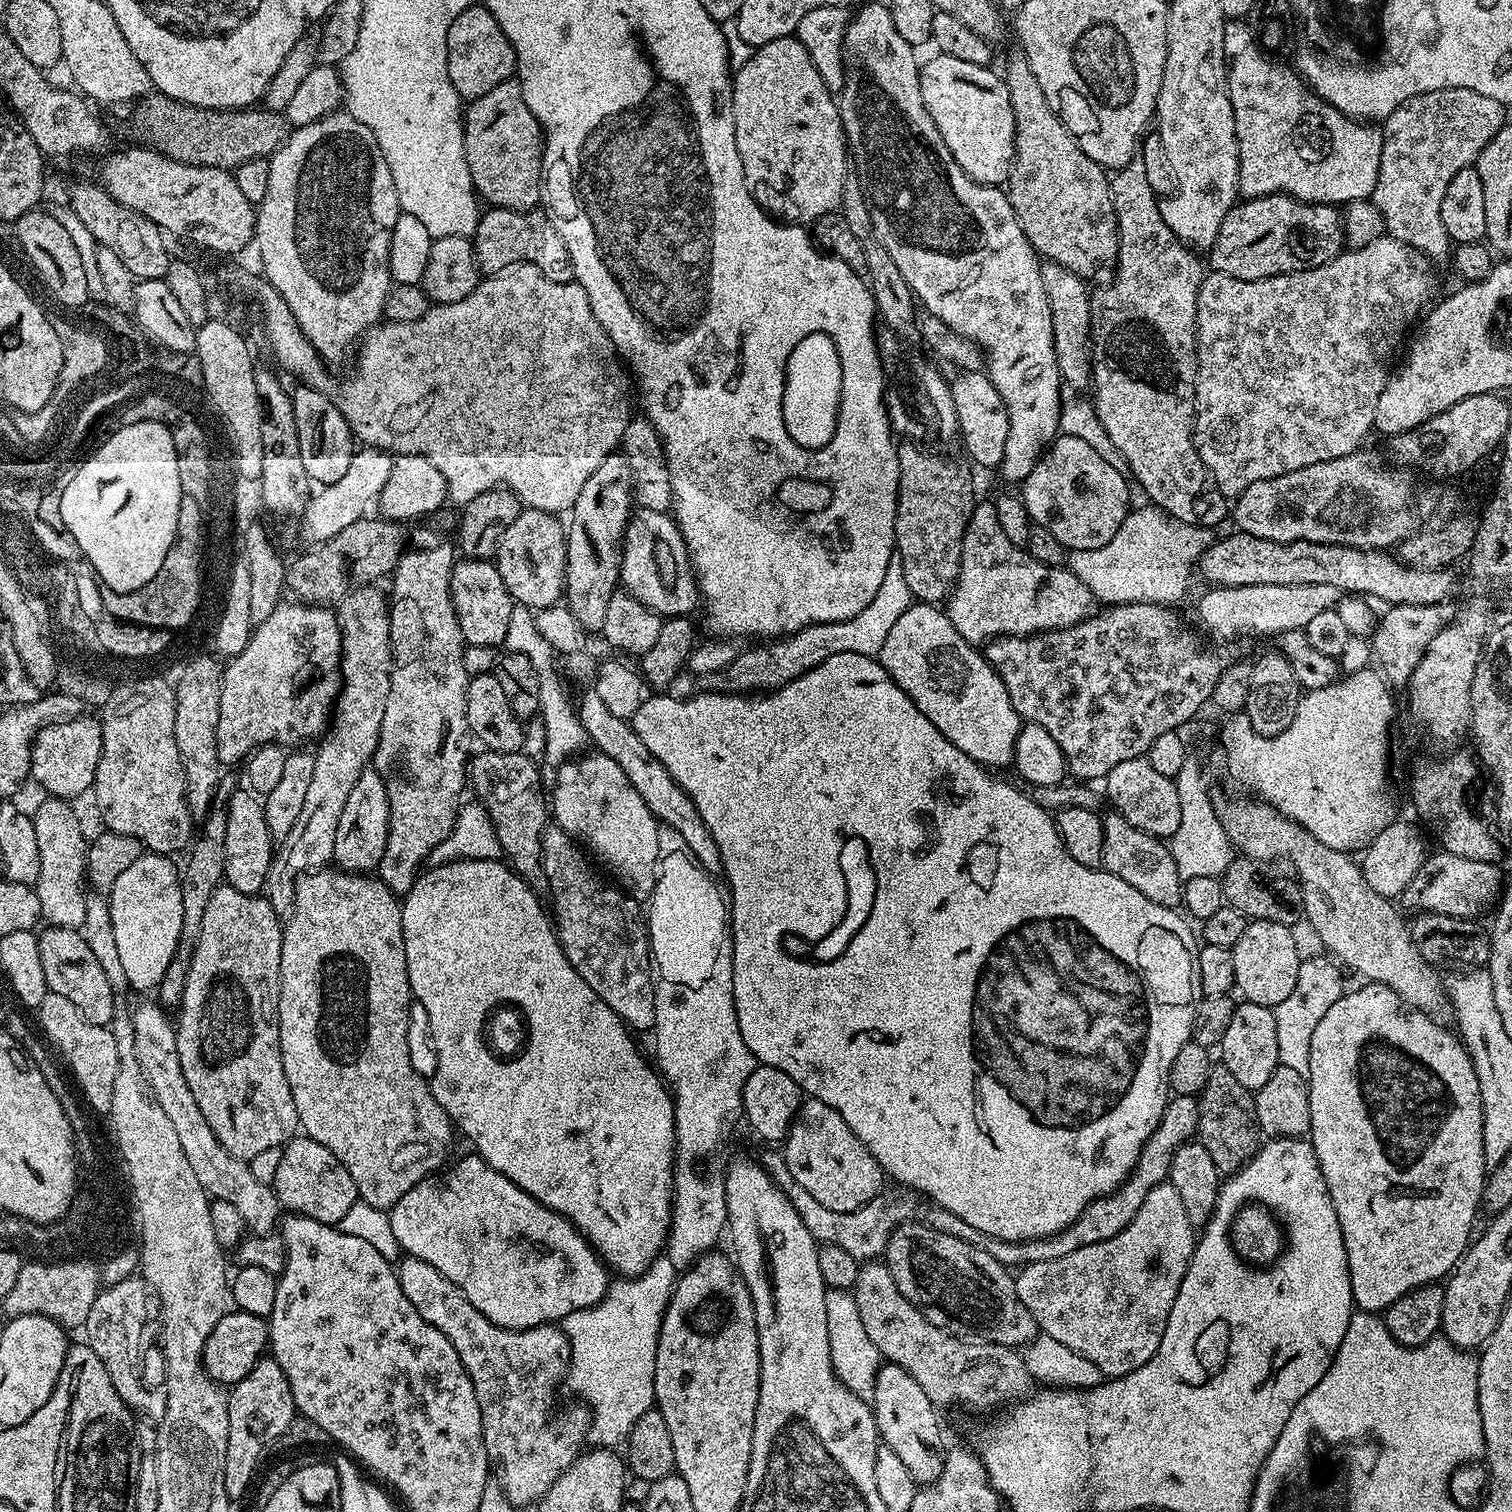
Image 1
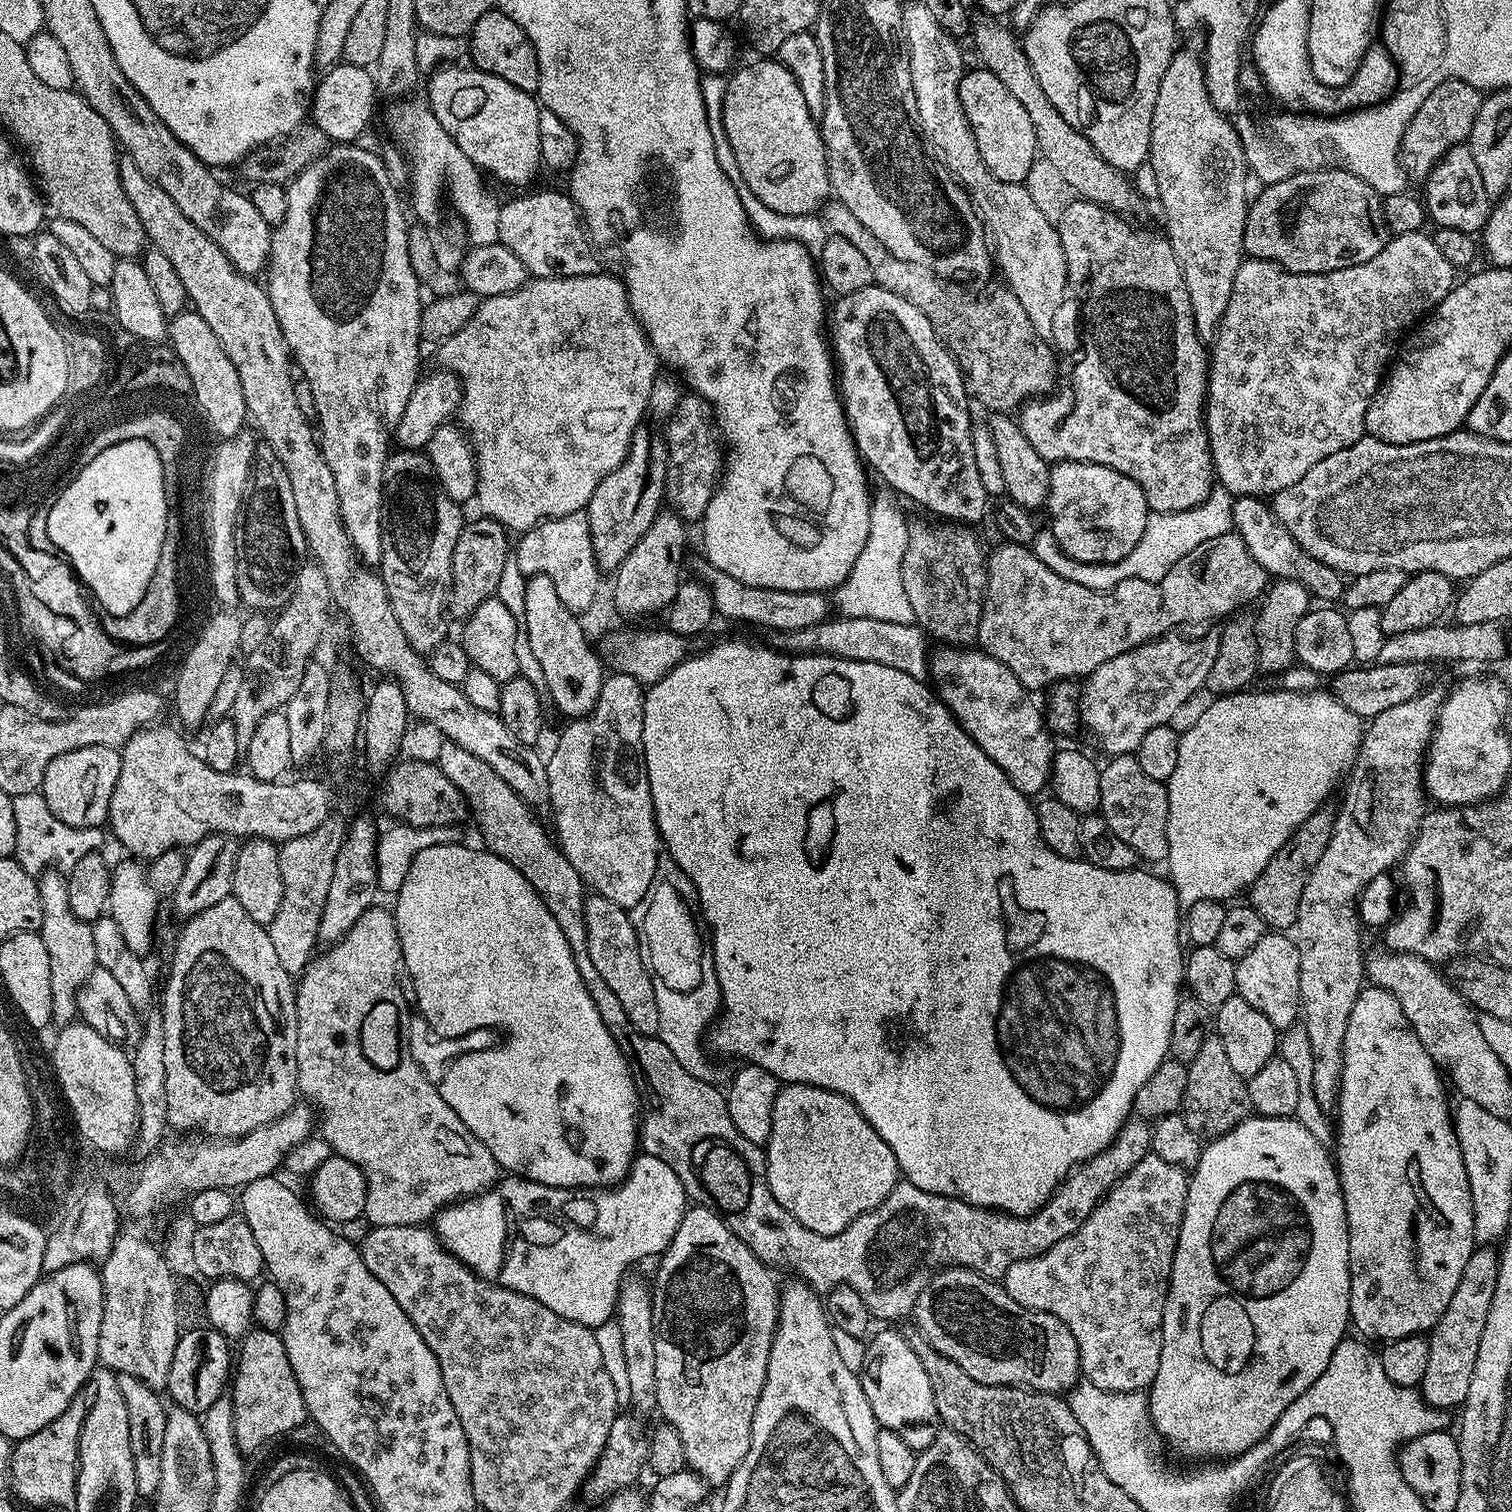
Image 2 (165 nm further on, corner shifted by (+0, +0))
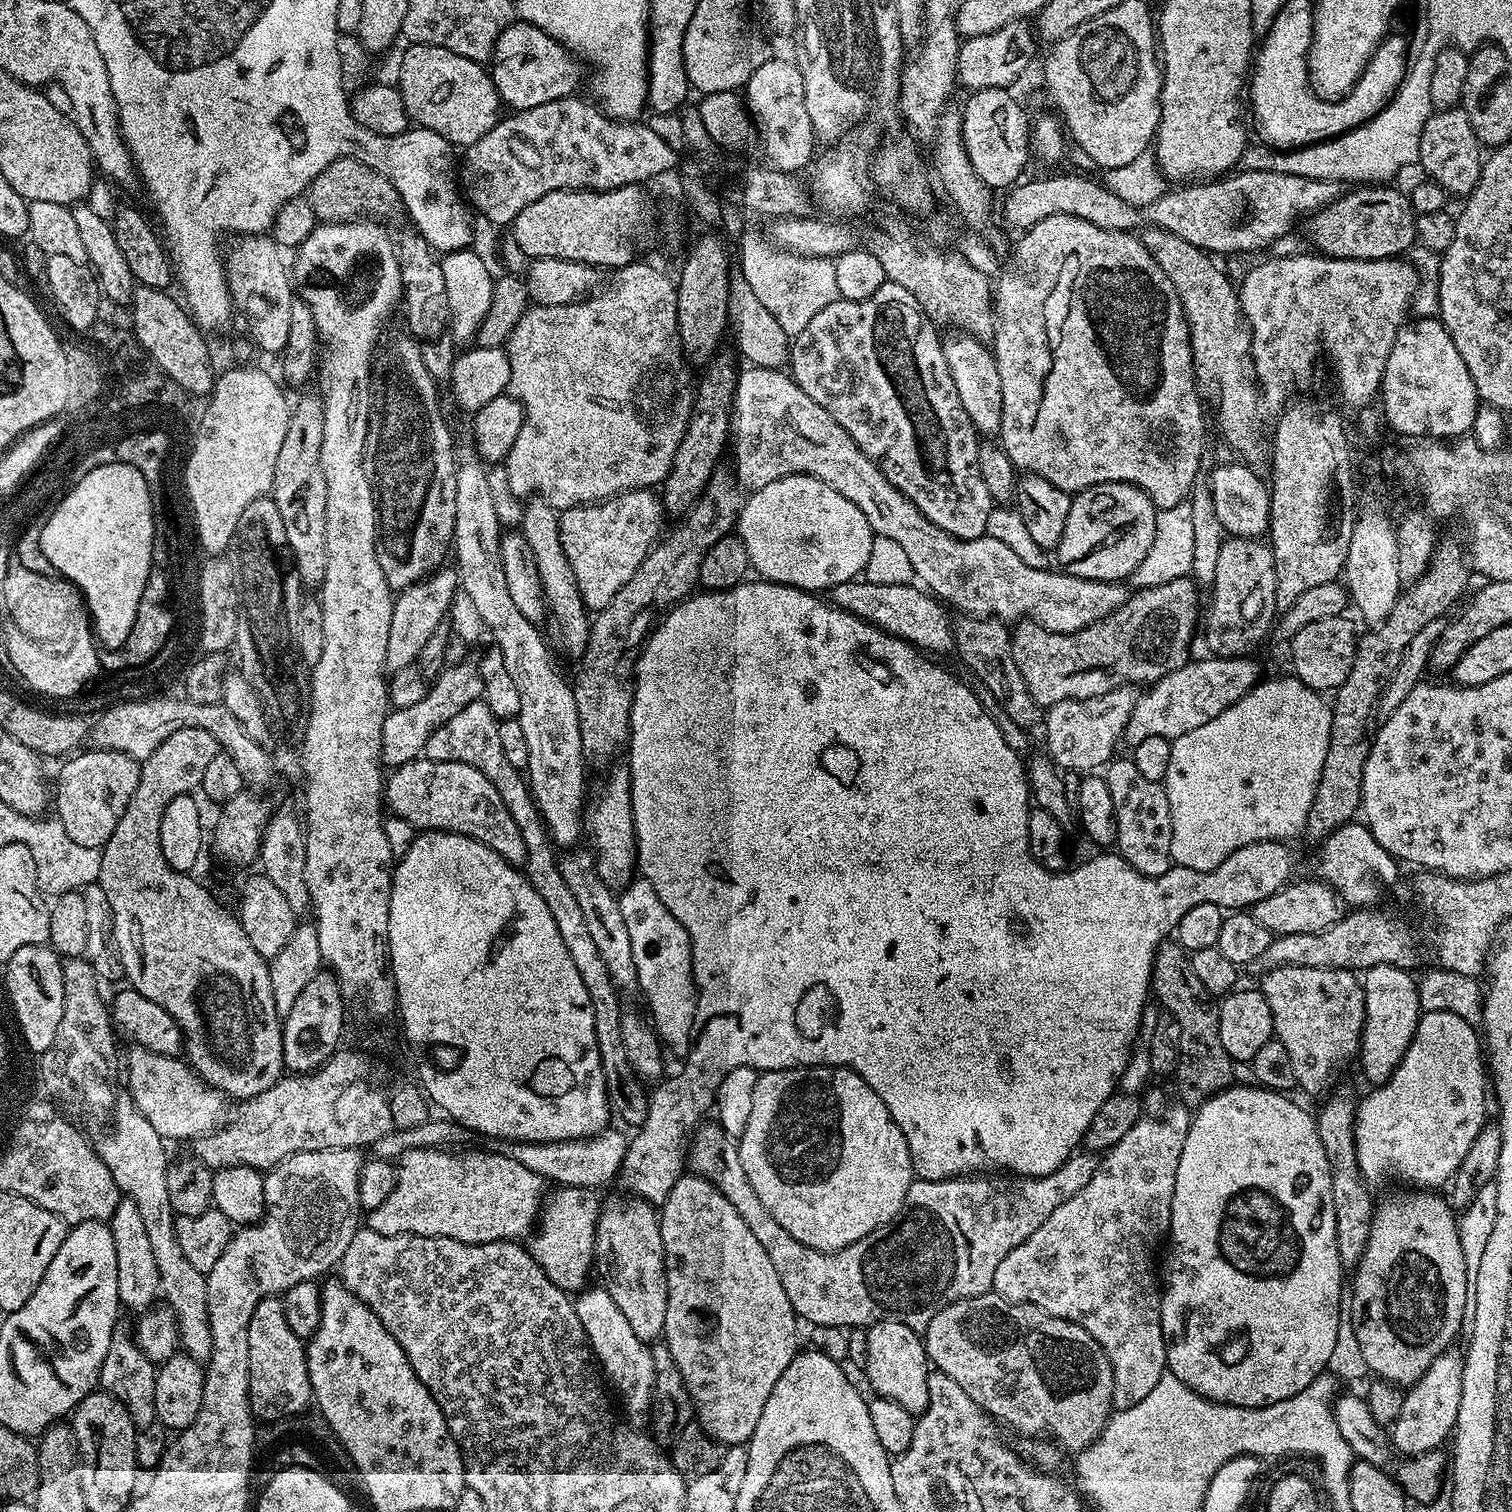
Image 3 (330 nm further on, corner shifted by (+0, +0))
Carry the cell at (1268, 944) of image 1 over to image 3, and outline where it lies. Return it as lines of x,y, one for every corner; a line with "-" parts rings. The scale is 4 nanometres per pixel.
1282,966
1263,973
1258,991
1270,1005
1270,1014
1274,1018
1272,1027
1275,1039
1286,1046
1286,1054
1290,1054
1290,1062
1294,1062
1294,1074
1299,1091
1309,1092
1316,1096
1319,1092
1329,1091
1328,1083
1336,1072
1336,1067
1343,1060
1357,1055
1360,1050
1360,1035
1364,1029
1366,1018
1366,1002
1364,986
1355,971
1347,968
1311,968
1310,966

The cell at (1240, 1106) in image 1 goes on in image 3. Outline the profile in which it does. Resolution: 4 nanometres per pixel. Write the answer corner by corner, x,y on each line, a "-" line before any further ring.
1165,942
1156,949
1156,960
1152,963
1151,991
1160,999
1159,1007
1172,1015
1180,1031
1180,1053
1174,1073
1179,1103
1195,1110
1211,1096
1224,1091
1233,1083
1234,1061
1222,1046
1222,1033
1218,1031
1220,1006
1217,997
1202,986
1198,974
1194,974
1189,953
1175,942

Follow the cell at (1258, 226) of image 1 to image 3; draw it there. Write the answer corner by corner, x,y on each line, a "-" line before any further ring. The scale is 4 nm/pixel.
1356,186
1353,190
1345,191
1343,196
1338,197
1334,202
1327,204
1322,210
1313,212
1310,219
1307,221
1308,232
1312,235
1312,244
1317,253
1325,256
1332,256
1336,260
1390,260
1393,258
1400,258
1405,255
1417,243
1416,238
1416,218
1417,215
1412,211
1412,201
1407,195
1404,196
1400,192
1395,192
1394,189
1388,188
1392,186

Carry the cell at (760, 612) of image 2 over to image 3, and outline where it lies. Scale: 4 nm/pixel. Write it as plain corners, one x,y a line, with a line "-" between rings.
863,578
847,580
830,590
830,603
868,624
878,626
891,636
907,640
925,653
953,651
954,620
948,617
949,609
931,592
915,583
883,584

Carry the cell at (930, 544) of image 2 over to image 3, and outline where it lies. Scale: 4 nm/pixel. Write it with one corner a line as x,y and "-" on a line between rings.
960,618
954,624
954,652
960,655
960,660
977,676
979,687
990,690
997,699
998,706
1006,710
1018,726
1027,730
1032,730
1036,724
1039,725
1042,720
1042,709
1040,705
1032,700
1030,690
1026,682
1022,682
1022,674
1018,674
1018,666
1014,666
1014,654
1012,653
1012,638
1010,628
1005,621
999,618

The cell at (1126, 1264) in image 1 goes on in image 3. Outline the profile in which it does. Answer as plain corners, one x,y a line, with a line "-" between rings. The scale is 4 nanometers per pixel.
1172,1102
1169,1103
1164,1116
1141,1118
1116,1145
1103,1153
1102,1159
1096,1165
1094,1178
1090,1178
1090,1182
1086,1182
1086,1186
1082,1186
1082,1190
1078,1190
1078,1194
1074,1194
1074,1198
1070,1198
1070,1202
1062,1202
1062,1206
1058,1206
1058,1210
1054,1210
1054,1214
1050,1214
1050,1218
1046,1218
1046,1222
1042,1222
1042,1226
1038,1226
1038,1230
1034,1230
1034,1234
1030,1234
1030,1238
1026,1238
1026,1242
1022,1242
1022,1246
1014,1246
1014,1250
1010,1250
1010,1254
1006,1254
1006,1258
1002,1258
998,1270
994,1270
992,1291
997,1296
1006,1298
1015,1304
1033,1304
1058,1318
1074,1322
1078,1326
1082,1326
1082,1330
1086,1330
1086,1334
1090,1334
1090,1338
1094,1338
1094,1342
1098,1342
1098,1346
1102,1346
1114,1374
1112,1406
1117,1412
1130,1410
1130,1406
1138,1406
1138,1402
1142,1402
1142,1398
1146,1398
1146,1394
1150,1394
1150,1390
1154,1390
1158,1378
1162,1378
1162,1374
1168,1366
1168,1342
1164,1339
1162,1318
1160,1317
1162,1288
1158,1283
1158,1276
1156,1280
1156,1251
1159,1250
1160,1243
1162,1243
1162,1248
1169,1235
1174,1178
1178,1174
1178,1158
1182,1158
1182,1146
1186,1146
1186,1134
1192,1125
1192,1117
1193,1113
1185,1104

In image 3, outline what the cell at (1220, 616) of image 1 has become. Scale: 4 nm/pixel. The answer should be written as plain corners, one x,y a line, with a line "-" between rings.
1125,686
1094,698
1063,700
1047,709
1042,729
1044,728
1044,740
1048,743
1047,755
1057,769
1077,768
1080,774
1103,769
1117,755
1116,743
1120,744
1124,739
1124,731
1137,697
1135,687

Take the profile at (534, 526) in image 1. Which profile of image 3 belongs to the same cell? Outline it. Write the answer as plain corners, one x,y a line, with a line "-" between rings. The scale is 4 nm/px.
633,488
631,492
619,492
608,500
579,504
559,513
558,534
562,538
566,562
570,562
582,602
593,613
601,612
610,598
630,582
634,570
638,570
657,543
662,500
654,493
646,488

